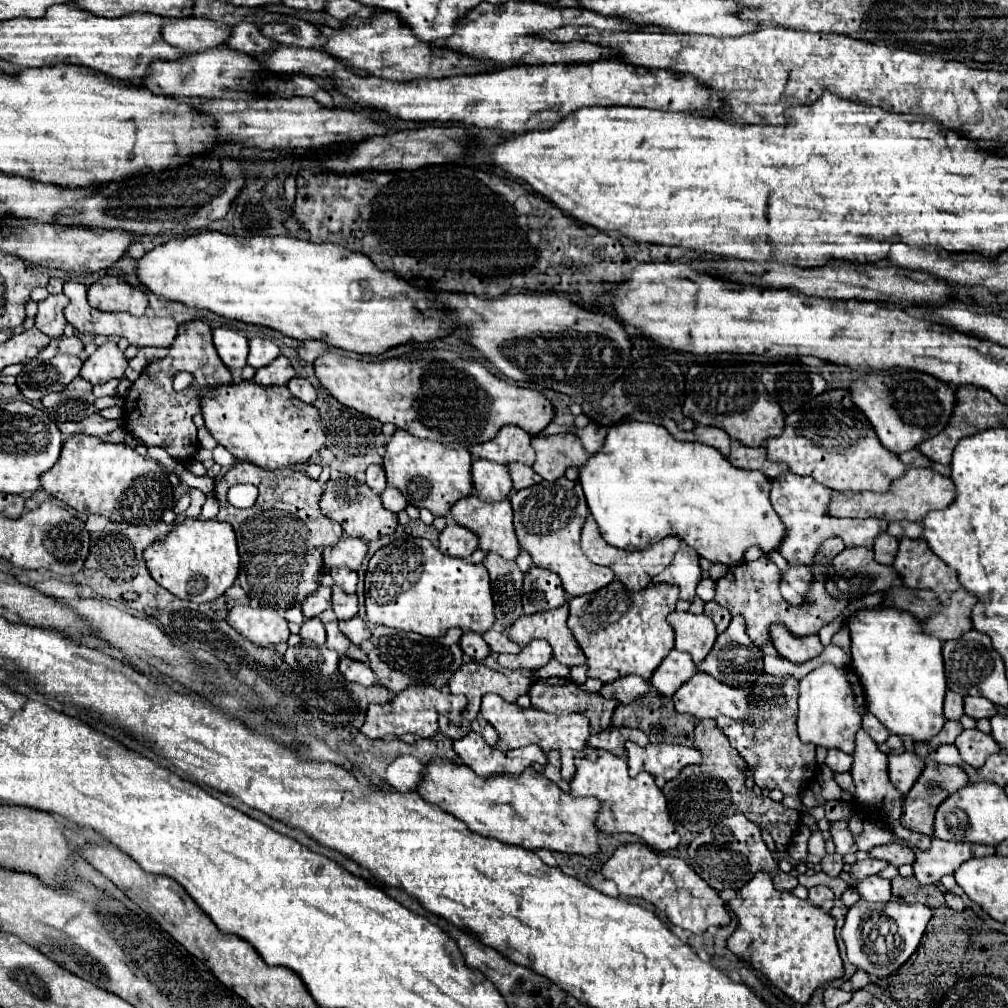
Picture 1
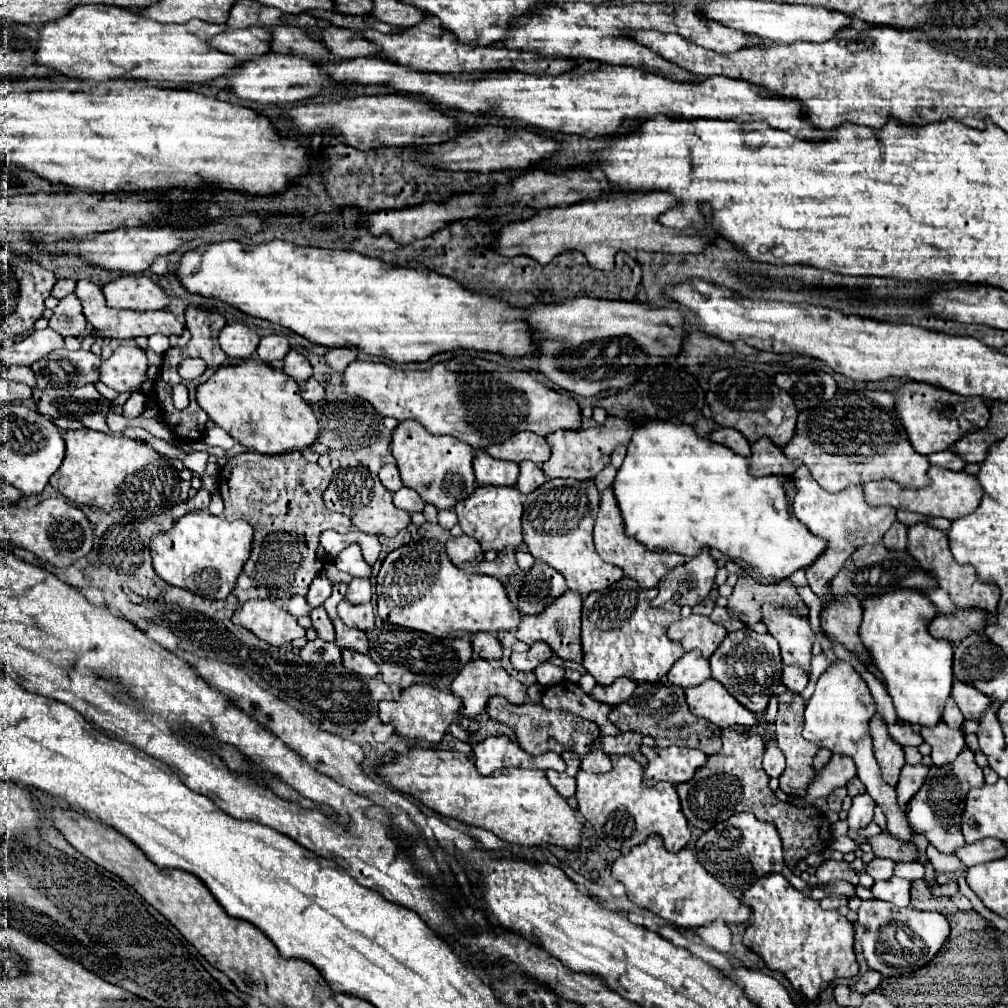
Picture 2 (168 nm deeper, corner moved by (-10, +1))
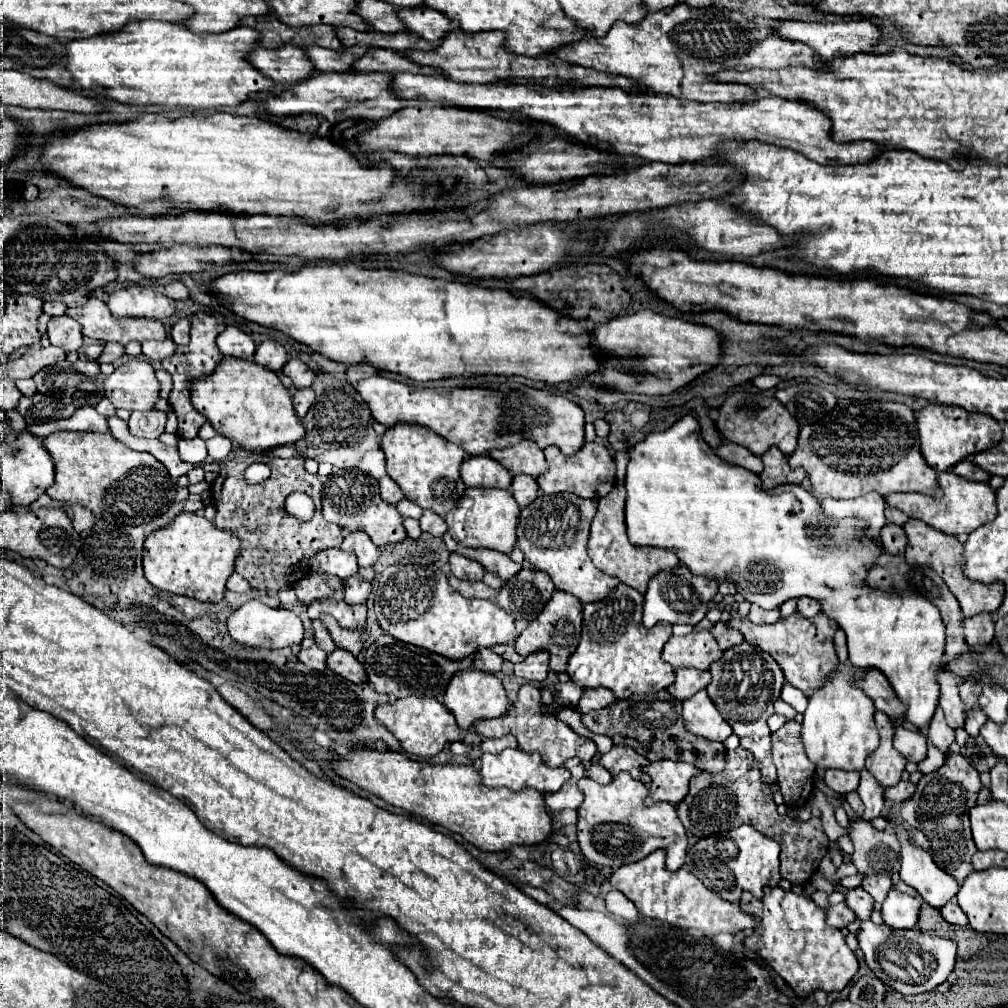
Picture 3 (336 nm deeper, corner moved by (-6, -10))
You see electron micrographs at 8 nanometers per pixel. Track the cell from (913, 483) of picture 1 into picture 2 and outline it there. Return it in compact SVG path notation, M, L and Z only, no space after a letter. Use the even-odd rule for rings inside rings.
M932 465L928 471L930 485L922 489L906 489L894 481L882 479L882 481L870 481L864 485L864 499L870 507L880 507L880 505L890 505L894 509L906 509L914 513L922 513L928 517L946 517L946 519L958 519L964 515L970 515L982 499L982 487L978 485L974 475L968 475L964 471L948 471L942 467Z

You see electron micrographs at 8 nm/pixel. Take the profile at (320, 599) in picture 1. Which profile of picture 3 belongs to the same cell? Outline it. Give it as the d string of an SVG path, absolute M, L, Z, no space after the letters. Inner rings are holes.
M310 572L294 586L294 590L298 600L304 604L310 604L312 600L328 598L334 592L334 588L330 588L330 584L320 574L310 574Z

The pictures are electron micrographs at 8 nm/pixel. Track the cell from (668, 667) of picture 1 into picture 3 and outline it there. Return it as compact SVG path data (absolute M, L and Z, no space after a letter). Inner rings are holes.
M676 668L676 680L668 686L668 692L678 700L686 700L698 690L706 688L710 680L712 680L710 672L702 672L694 668Z

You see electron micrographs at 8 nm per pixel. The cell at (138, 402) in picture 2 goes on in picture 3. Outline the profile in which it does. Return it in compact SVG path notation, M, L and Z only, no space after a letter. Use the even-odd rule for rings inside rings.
M150 410L150 412L134 412L128 420L128 428L132 436L142 436L142 438L160 438L166 426L166 414L160 410Z

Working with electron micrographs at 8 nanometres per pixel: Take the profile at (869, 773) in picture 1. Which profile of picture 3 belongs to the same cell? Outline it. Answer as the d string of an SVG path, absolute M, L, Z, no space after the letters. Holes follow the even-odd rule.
M876 712L874 720L880 732L880 746L876 748L874 754L866 758L866 770L870 770L876 776L876 780L884 784L884 788L888 788L900 782L900 774L904 772L906 758L892 746L894 724L890 722L890 718L882 712Z

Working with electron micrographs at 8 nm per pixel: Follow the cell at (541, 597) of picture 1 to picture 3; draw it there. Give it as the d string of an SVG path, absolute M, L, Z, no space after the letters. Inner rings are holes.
M522 568L500 588L496 602L500 608L512 614L514 620L530 622L534 616L538 616L538 612L542 612L552 592L554 584L546 572Z

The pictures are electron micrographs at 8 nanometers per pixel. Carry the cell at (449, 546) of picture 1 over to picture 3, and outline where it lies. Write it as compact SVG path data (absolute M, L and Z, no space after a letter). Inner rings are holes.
M450 554L450 570L456 578L462 580L482 580L486 574L486 570L478 562L472 562L462 554Z

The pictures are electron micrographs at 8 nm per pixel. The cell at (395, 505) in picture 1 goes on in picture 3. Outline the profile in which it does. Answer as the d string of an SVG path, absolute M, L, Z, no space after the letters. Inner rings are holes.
M400 500L398 504L396 504L396 508L398 508L398 512L404 516L404 518L420 518L422 516L422 508L416 504L416 502L412 502L412 500Z

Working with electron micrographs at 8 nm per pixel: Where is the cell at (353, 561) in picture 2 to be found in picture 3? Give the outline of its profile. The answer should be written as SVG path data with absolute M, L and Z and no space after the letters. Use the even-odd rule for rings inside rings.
M326 548L318 554L314 554L308 560L308 566L312 570L322 570L326 574L338 576L340 580L344 580L346 576L356 574L356 570L358 570L356 556L352 552L344 552L340 548Z

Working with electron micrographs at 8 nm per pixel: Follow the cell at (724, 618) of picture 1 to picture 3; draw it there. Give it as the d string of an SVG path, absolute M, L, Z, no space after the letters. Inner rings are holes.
M724 622L714 624L714 626L712 626L712 630L710 630L710 634L716 638L716 642L718 642L718 646L720 646L720 650L722 650L722 652L724 652L724 650L728 650L728 648L732 648L732 646L736 646L736 644L742 644L742 642L744 642L742 634L740 634L738 630L726 628L726 624L724 624Z

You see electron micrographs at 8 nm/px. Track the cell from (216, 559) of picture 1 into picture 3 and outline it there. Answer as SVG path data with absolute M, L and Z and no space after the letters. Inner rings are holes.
M182 512L166 528L154 530L144 542L144 576L166 592L184 594L200 602L220 602L226 590L226 580L234 572L240 540L226 530L216 528L206 518Z

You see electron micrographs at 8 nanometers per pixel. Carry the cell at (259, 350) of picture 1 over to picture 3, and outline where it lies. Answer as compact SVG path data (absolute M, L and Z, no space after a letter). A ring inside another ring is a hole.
M264 340L254 352L254 362L260 366L266 366L268 370L274 370L274 372L282 370L286 360L288 360L288 354L286 354L284 346L274 340Z

